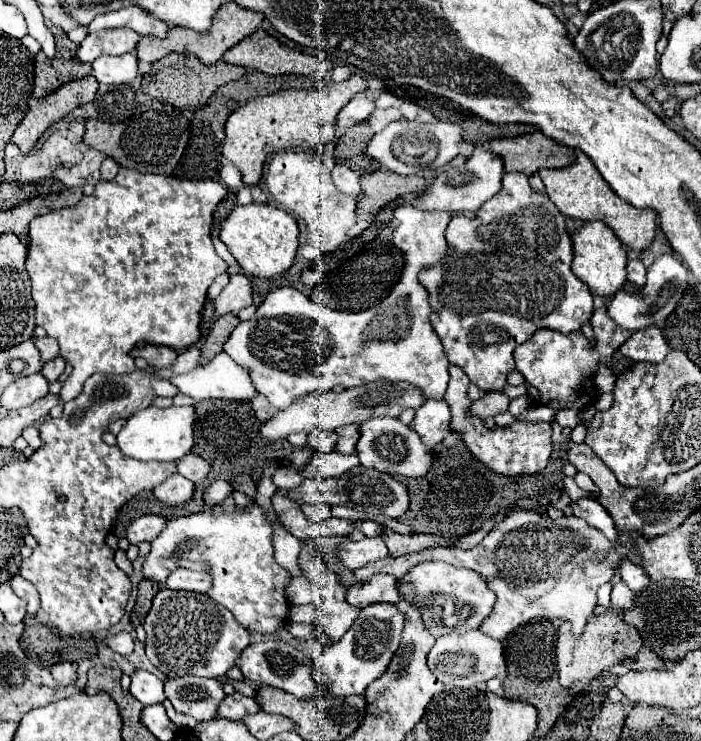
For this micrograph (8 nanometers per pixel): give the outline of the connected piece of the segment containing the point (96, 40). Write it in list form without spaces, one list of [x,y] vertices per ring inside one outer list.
[[[99,30],[89,34],[77,50],[81,62],[93,62],[103,54],[119,56],[125,52],[133,52],[139,44],[141,36],[133,30]]]

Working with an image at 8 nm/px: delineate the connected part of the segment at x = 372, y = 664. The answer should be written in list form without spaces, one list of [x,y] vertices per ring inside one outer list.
[[[373,604],[359,612],[353,626],[345,632],[345,636],[331,644],[315,648],[310,658],[315,662],[315,678],[321,688],[333,696],[349,696],[349,694],[365,694],[367,686],[385,674],[395,650],[399,648],[403,632],[403,618],[397,606],[389,604]]]

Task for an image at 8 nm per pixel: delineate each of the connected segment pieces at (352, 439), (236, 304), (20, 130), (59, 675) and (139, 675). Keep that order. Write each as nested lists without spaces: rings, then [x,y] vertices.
[[[343,426],[341,430],[335,430],[339,440],[335,444],[335,450],[341,454],[355,454],[357,444],[357,426]]]
[[[245,274],[231,276],[231,282],[225,286],[225,290],[215,298],[215,314],[237,314],[241,308],[249,306],[253,302],[251,298],[251,282]]]
[[[85,76],[81,80],[63,84],[61,88],[57,88],[45,98],[39,100],[31,98],[29,112],[15,128],[11,140],[21,148],[21,152],[29,152],[53,122],[59,122],[71,110],[81,106],[81,100],[83,104],[91,102],[95,94],[97,94],[97,80],[93,76]]]
[[[61,662],[57,666],[51,668],[51,674],[55,676],[55,680],[61,684],[61,686],[69,686],[69,684],[75,684],[77,682],[77,668],[73,662]]]
[[[137,670],[137,672],[131,676],[129,692],[131,692],[141,704],[145,704],[145,706],[147,706],[147,704],[157,704],[157,702],[163,702],[163,700],[165,700],[163,680],[157,678],[155,674],[143,672],[143,670]]]

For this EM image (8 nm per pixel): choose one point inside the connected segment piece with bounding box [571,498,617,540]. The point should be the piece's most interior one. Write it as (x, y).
(587, 508)

